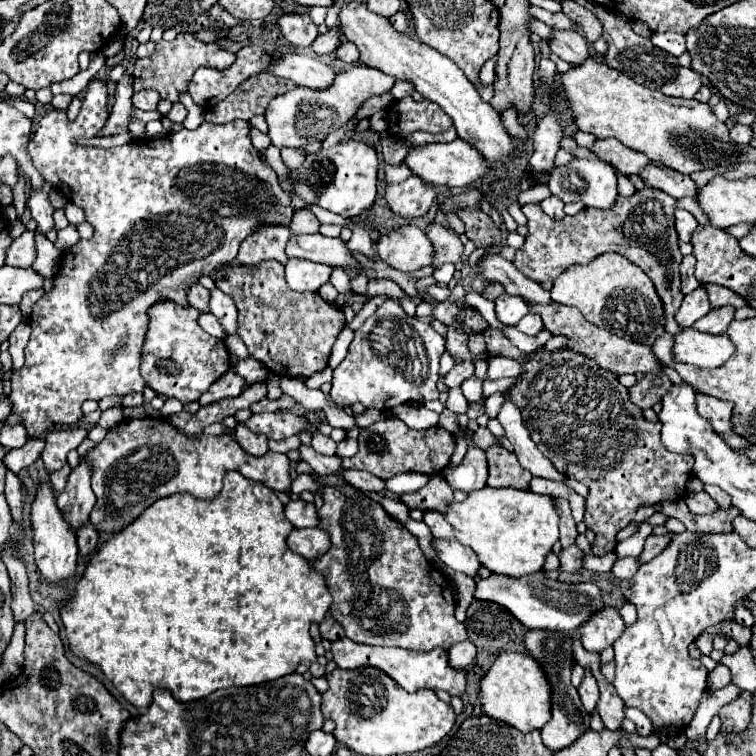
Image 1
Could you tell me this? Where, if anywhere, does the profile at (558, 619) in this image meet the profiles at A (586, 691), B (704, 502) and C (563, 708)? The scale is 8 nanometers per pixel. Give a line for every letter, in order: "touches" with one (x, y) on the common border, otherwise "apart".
A: apart
B: apart
C: touches (552, 629)

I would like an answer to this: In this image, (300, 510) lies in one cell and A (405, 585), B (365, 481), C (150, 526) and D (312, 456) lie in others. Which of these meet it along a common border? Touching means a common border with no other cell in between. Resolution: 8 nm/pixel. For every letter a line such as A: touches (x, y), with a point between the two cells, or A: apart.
A: touches (317, 517)
B: apart
C: touches (286, 519)
D: apart

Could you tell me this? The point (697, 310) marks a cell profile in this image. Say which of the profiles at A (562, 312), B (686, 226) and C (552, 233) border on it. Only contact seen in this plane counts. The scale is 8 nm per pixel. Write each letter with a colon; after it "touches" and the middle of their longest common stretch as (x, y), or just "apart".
A: apart
B: apart
C: touches (676, 311)

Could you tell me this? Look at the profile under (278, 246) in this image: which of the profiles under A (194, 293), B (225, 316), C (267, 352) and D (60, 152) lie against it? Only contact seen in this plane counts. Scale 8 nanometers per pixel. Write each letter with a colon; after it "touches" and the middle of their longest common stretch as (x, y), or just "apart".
A: apart
B: apart
C: touches (263, 260)
D: touches (253, 230)

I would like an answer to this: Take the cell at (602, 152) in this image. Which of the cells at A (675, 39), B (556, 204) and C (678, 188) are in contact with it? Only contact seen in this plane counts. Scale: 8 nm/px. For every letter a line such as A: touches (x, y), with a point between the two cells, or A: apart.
A: apart
B: apart
C: touches (644, 167)

